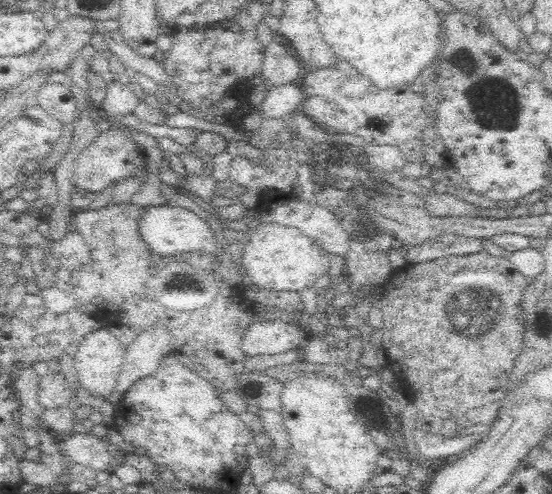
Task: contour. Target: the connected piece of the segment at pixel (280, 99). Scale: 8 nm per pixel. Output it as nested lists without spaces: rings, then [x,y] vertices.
[[[292,82],[274,87],[266,96],[266,100],[257,107],[251,108],[264,119],[280,119],[284,115],[298,112],[304,100],[304,92],[299,83]]]

